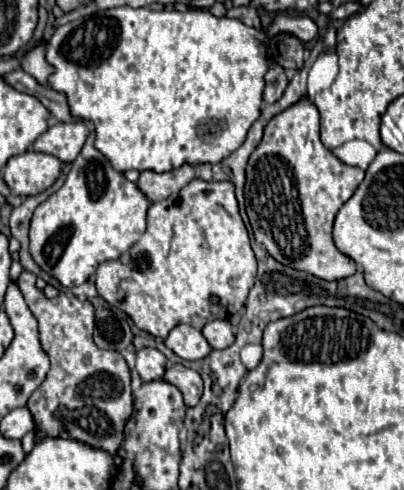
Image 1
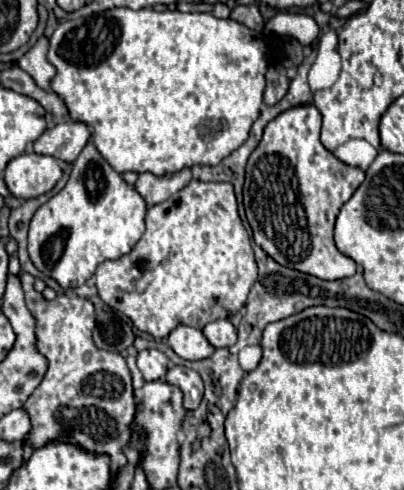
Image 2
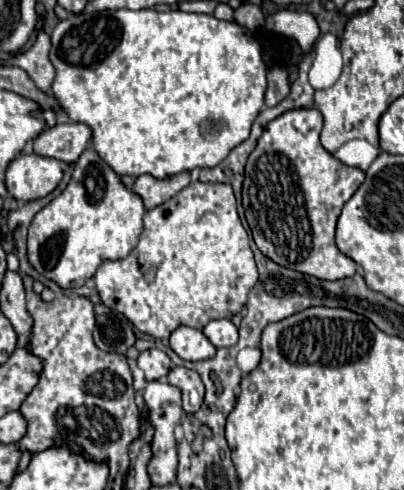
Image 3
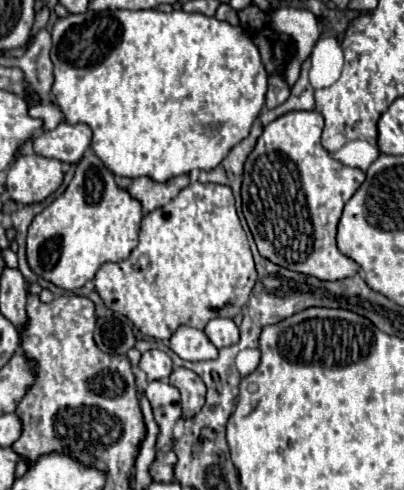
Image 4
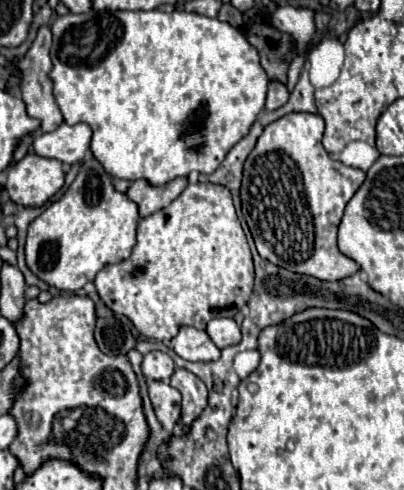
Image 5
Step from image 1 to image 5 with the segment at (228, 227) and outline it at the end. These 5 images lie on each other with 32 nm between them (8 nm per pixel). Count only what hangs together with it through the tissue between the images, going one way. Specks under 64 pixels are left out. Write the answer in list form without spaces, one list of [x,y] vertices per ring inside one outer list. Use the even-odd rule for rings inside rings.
[[[212,182],[188,184],[168,208],[140,220],[130,258],[100,270],[94,284],[112,312],[126,316],[142,336],[166,344],[182,326],[206,330],[212,318],[234,316],[238,296],[240,308],[250,300],[254,266],[230,190]]]

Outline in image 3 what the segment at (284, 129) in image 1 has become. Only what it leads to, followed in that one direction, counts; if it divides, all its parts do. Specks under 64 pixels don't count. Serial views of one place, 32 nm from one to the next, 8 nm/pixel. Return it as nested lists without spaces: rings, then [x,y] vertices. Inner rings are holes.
[[[316,108],[290,110],[272,120],[264,134],[260,136],[254,152],[248,156],[244,186],[242,186],[242,206],[252,230],[258,250],[272,262],[292,268],[302,274],[316,276],[320,280],[340,280],[356,274],[356,262],[344,256],[334,242],[336,222],[342,206],[352,198],[358,186],[364,182],[364,172],[342,164],[320,144],[322,116]]]

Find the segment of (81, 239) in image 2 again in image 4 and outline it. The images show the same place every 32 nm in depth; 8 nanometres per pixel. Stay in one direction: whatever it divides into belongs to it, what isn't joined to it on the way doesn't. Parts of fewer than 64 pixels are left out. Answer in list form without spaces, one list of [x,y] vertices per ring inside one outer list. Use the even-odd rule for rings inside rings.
[[[88,152],[76,168],[74,180],[62,196],[44,208],[28,228],[26,258],[30,268],[62,290],[78,290],[106,262],[126,260],[138,244],[142,208],[126,190],[120,190],[112,172]]]

